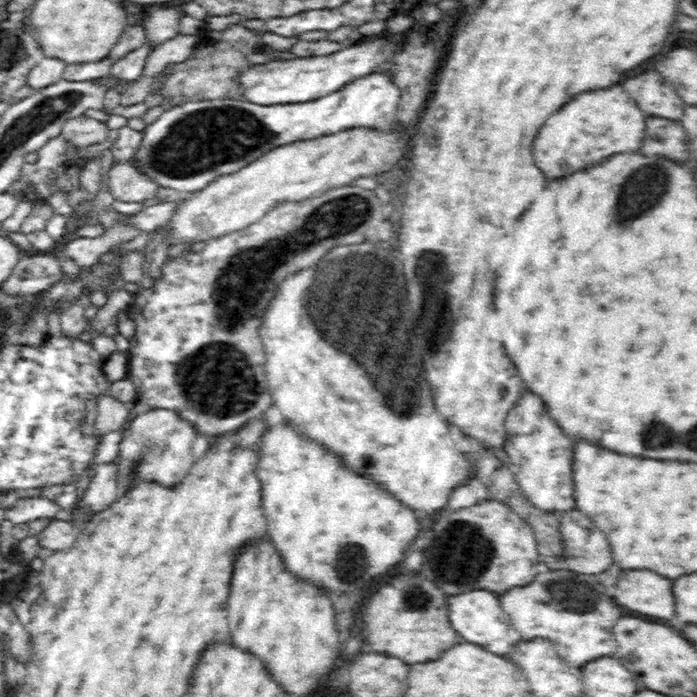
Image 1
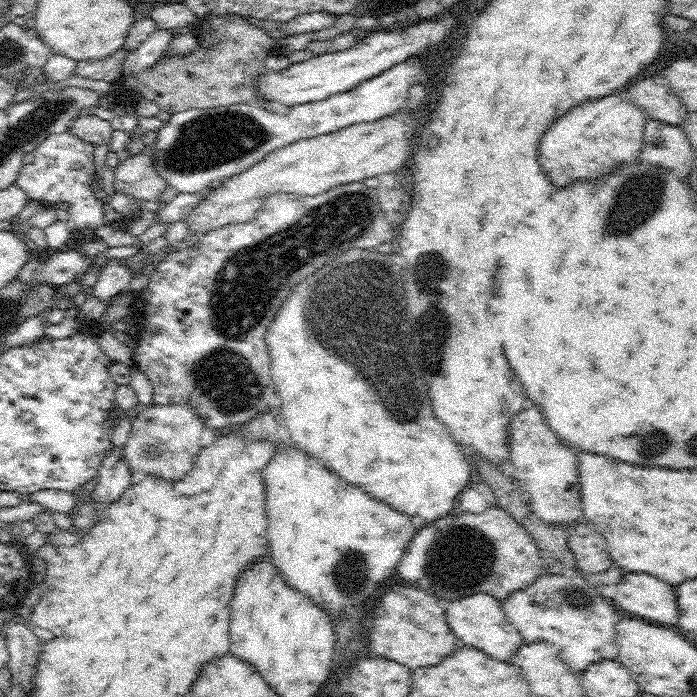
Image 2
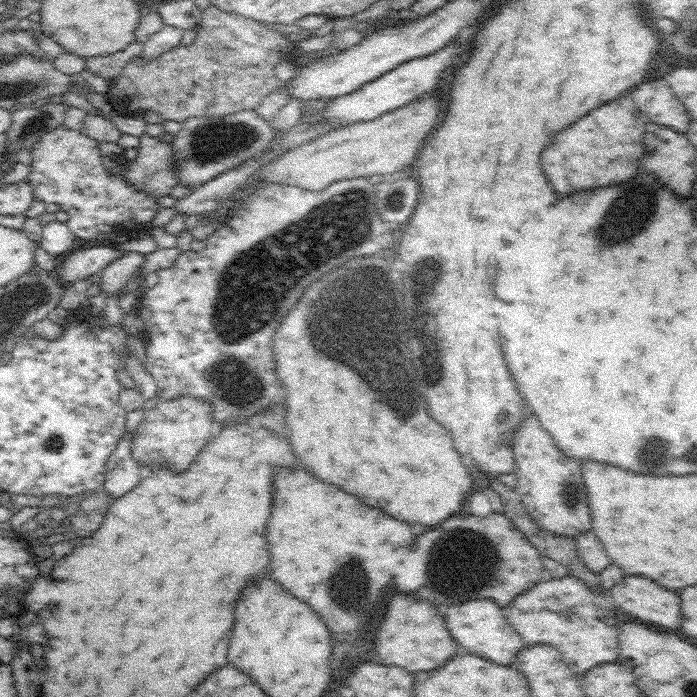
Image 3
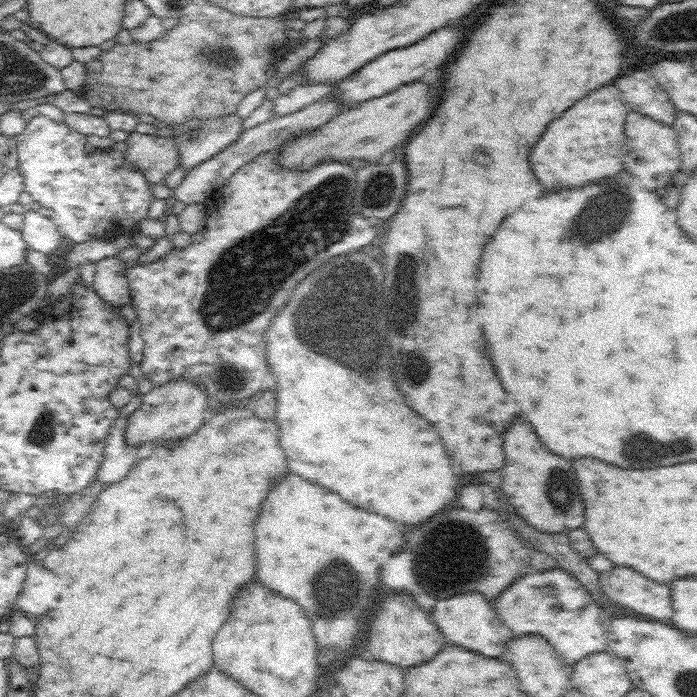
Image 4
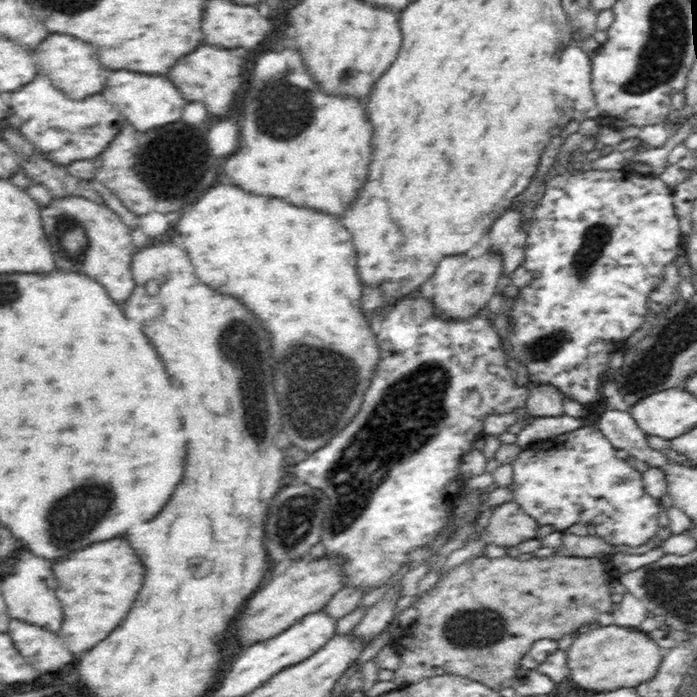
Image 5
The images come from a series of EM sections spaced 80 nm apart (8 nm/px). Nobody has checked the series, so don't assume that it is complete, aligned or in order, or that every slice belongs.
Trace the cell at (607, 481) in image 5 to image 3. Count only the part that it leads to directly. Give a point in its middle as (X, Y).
(66, 170)

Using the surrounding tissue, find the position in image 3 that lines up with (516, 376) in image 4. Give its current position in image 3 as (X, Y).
(532, 388)

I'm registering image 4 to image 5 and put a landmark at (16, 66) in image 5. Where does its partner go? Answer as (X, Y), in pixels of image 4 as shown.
(594, 679)

